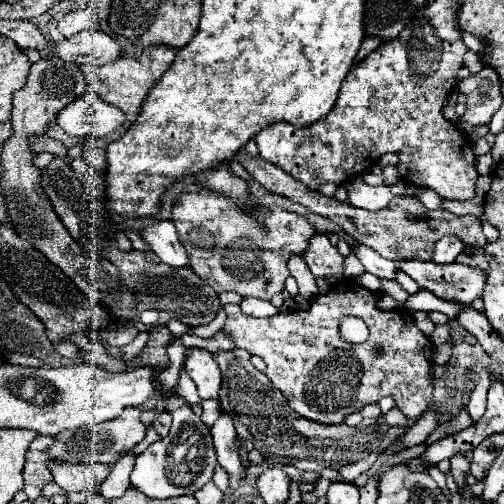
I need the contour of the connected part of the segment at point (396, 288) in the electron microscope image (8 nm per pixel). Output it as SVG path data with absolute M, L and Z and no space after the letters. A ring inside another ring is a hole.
M380 279L381 291L387 295L394 297L397 301L404 303L409 294L403 289L403 287L393 280Z

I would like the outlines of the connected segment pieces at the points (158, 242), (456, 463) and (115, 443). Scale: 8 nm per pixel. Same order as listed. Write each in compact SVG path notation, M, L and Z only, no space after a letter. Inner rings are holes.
M156 221L154 225L148 225L146 229L142 229L140 235L150 245L150 249L160 257L160 261L172 267L188 265L186 249L178 239L178 233L172 221Z
M456 455L450 458L450 472L460 489L466 484L466 475L470 470L470 462L463 455Z
M128 407L124 413L116 419L110 419L106 423L100 423L92 429L76 429L76 431L64 431L56 435L54 447L50 447L48 455L60 461L86 461L86 463L114 463L114 457L126 455L136 443L140 443L146 437L146 431L150 429L148 425L142 423L140 419L142 411L138 407Z

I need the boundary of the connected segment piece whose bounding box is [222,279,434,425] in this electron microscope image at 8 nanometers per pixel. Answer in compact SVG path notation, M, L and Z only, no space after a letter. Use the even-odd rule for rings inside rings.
M340 281L338 285L330 287L328 293L318 295L310 301L306 311L288 311L278 313L266 319L252 319L246 317L238 305L226 305L226 323L222 327L228 333L236 347L246 349L250 355L258 355L266 361L266 377L274 383L276 389L288 399L290 407L312 421L334 425L342 423L346 415L360 411L368 403L376 403L378 399L390 395L396 401L396 407L404 411L410 421L416 421L432 401L432 341L416 327L414 319L408 313L398 311L384 311L378 307L376 293L360 287L356 281ZM354 315L366 321L370 329L370 337L364 343L346 343L340 337L340 323L344 317Z

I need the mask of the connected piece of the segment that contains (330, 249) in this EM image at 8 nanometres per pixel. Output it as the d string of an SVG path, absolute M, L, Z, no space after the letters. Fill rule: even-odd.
M316 233L316 237L312 237L312 241L308 243L308 249L304 251L302 257L308 263L314 277L342 275L342 271L344 271L344 257L330 243L330 239L322 233Z

